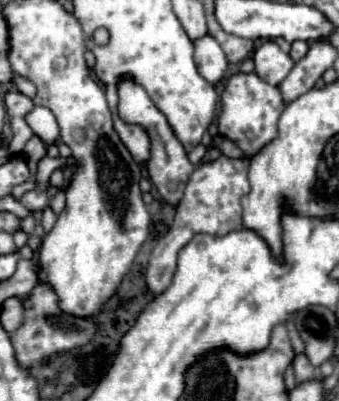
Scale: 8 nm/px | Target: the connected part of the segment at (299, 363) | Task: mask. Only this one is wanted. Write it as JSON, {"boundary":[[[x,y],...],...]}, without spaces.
{"boundary":[[[296,354],[296,358],[294,358],[294,376],[296,376],[296,384],[302,384],[302,380],[314,378],[314,366],[306,358],[306,354]]]}

